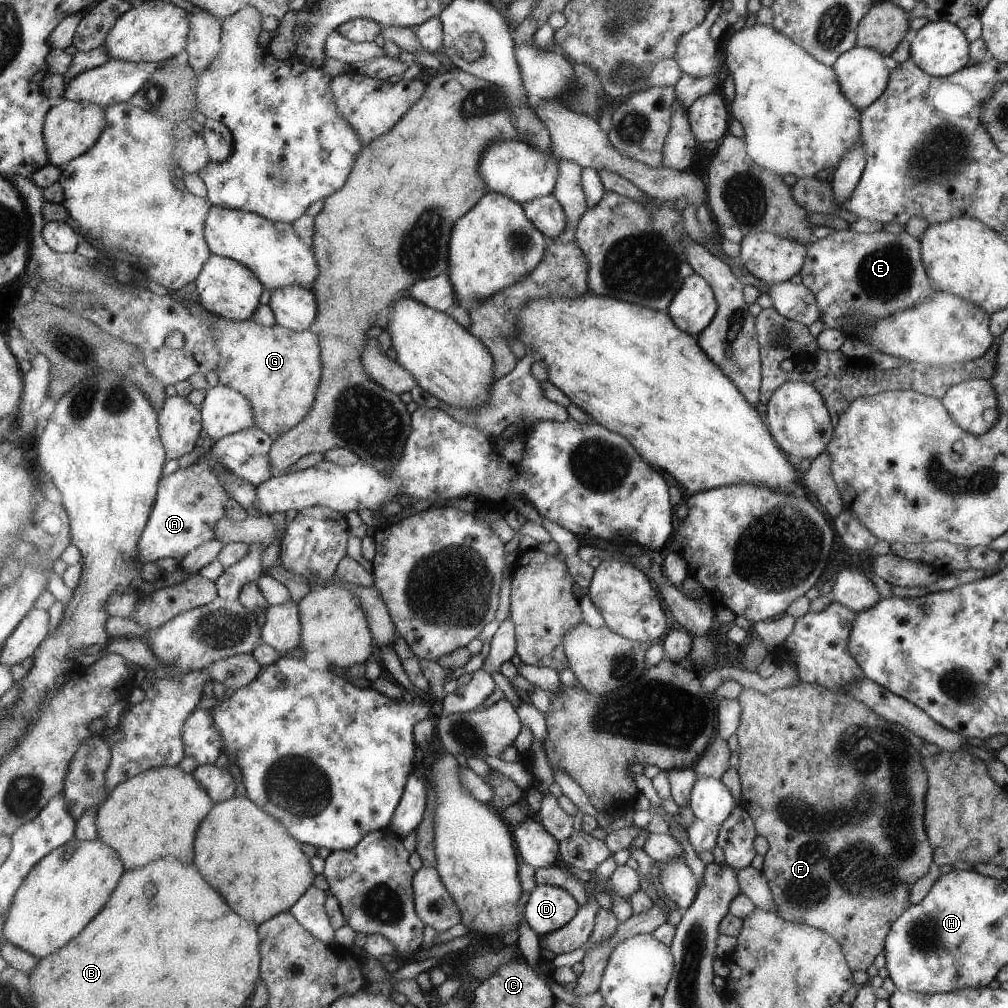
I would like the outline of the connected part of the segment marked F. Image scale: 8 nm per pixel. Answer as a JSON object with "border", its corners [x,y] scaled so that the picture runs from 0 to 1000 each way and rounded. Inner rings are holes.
{"border":[[[792,675],[792,677],[791,677],[791,679],[787,679],[787,681],[783,681],[783,682],[778,682],[778,683],[772,683],[772,684],[770,684],[770,685],[767,685],[767,686],[765,686],[765,688],[764,688],[764,688],[756,688],[756,688],[753,688],[753,687],[752,687],[752,686],[750,686],[750,685],[749,685],[749,684],[746,684],[746,683],[738,683],[738,685],[737,685],[737,686],[736,686],[736,688],[735,688],[735,688],[734,688],[734,689],[733,689],[733,690],[732,690],[732,691],[731,691],[731,692],[730,692],[730,693],[731,693],[731,694],[732,694],[732,695],[733,695],[733,696],[734,696],[734,699],[735,699],[735,700],[736,700],[736,701],[735,701],[735,708],[734,708],[734,717],[733,717],[733,720],[731,720],[731,722],[730,722],[730,726],[729,726],[729,728],[730,728],[730,730],[731,730],[731,732],[732,732],[732,740],[733,740],[733,743],[732,743],[732,762],[731,762],[731,763],[730,763],[730,765],[731,765],[731,767],[732,767],[732,774],[733,774],[733,776],[734,776],[734,791],[733,791],[733,792],[732,792],[732,798],[733,798],[733,800],[735,800],[735,802],[736,802],[736,803],[737,803],[737,804],[739,804],[739,806],[740,806],[740,807],[741,807],[741,808],[744,808],[744,811],[745,811],[745,812],[746,812],[746,814],[747,814],[747,815],[748,815],[748,820],[749,820],[749,823],[750,823],[750,827],[751,827],[751,828],[753,828],[753,829],[757,829],[757,831],[759,831],[759,833],[760,833],[760,834],[761,834],[761,835],[762,835],[762,841],[761,841],[761,844],[760,844],[760,845],[759,845],[759,847],[758,847],[758,849],[757,849],[757,856],[756,856],[756,859],[755,859],[755,861],[756,861],[756,862],[755,862],[755,865],[756,865],[756,868],[757,868],[757,869],[758,869],[758,870],[759,870],[759,873],[760,873],[760,874],[761,874],[761,875],[762,875],[762,880],[763,880],[763,883],[764,883],[764,884],[765,884],[765,889],[766,889],[766,892],[767,892],[767,895],[768,895],[768,896],[769,896],[769,905],[770,905],[770,906],[771,906],[771,907],[772,907],[772,908],[774,908],[774,910],[775,910],[775,911],[776,911],[776,912],[779,912],[779,913],[780,913],[780,914],[785,914],[785,915],[788,915],[788,916],[791,916],[791,917],[793,917],[793,916],[795,916],[795,917],[798,917],[798,918],[801,918],[801,919],[804,919],[804,920],[807,920],[807,921],[810,921],[810,922],[813,922],[813,923],[815,923],[815,924],[817,924],[817,926],[818,926],[818,927],[821,927],[821,928],[824,928],[824,929],[825,929],[825,930],[826,930],[826,931],[827,931],[827,932],[829,932],[829,934],[830,934],[830,935],[831,935],[831,936],[832,936],[832,938],[833,938],[833,941],[834,941],[834,942],[835,942],[835,943],[836,943],[836,945],[837,945],[837,950],[838,950],[838,951],[839,951],[839,952],[840,952],[840,955],[841,955],[841,959],[842,959],[842,960],[843,960],[843,961],[844,961],[844,962],[857,962],[857,963],[858,963],[858,962],[860,962],[860,960],[862,960],[862,956],[864,956],[864,954],[866,954],[866,952],[868,952],[868,948],[870,948],[870,946],[872,946],[872,944],[874,944],[874,942],[877,942],[877,940],[876,940],[876,931],[878,931],[878,930],[879,930],[879,929],[880,929],[880,927],[881,927],[881,925],[882,925],[882,922],[883,922],[883,921],[884,921],[884,919],[885,919],[885,915],[886,915],[886,914],[888,914],[888,913],[889,913],[889,911],[890,911],[890,910],[892,910],[892,909],[893,909],[893,907],[894,907],[894,906],[896,906],[896,905],[897,905],[897,903],[898,903],[898,902],[900,902],[900,901],[901,901],[901,899],[902,899],[902,898],[903,898],[903,887],[904,887],[904,883],[905,883],[905,882],[906,882],[906,879],[908,879],[908,877],[909,877],[909,875],[910,875],[910,874],[912,874],[912,873],[913,873],[913,871],[914,871],[914,870],[916,870],[916,869],[917,869],[917,867],[918,867],[918,866],[919,866],[919,865],[920,865],[920,863],[922,863],[922,857],[924,857],[924,855],[926,855],[926,853],[924,853],[924,840],[925,840],[925,839],[922,839],[922,837],[920,837],[920,830],[921,830],[921,829],[918,829],[918,824],[919,824],[919,823],[916,823],[916,816],[917,816],[917,810],[916,810],[916,786],[918,786],[918,780],[921,780],[921,776],[918,776],[918,767],[919,767],[919,766],[918,766],[918,763],[917,763],[917,760],[916,760],[916,756],[915,756],[915,748],[914,748],[914,742],[916,742],[916,741],[915,741],[915,738],[916,738],[916,735],[915,735],[915,734],[914,734],[914,733],[913,733],[913,732],[912,732],[912,731],[911,731],[911,730],[910,730],[910,729],[909,729],[909,728],[906,728],[906,725],[902,725],[902,724],[901,724],[901,723],[900,723],[900,722],[899,722],[899,721],[897,721],[897,720],[894,720],[894,719],[893,719],[893,718],[890,718],[890,717],[885,717],[885,716],[884,716],[884,715],[882,715],[882,714],[880,714],[880,713],[877,713],[877,712],[874,712],[874,709],[871,709],[871,708],[868,708],[868,707],[867,707],[867,706],[866,706],[866,705],[863,705],[863,704],[862,704],[862,701],[859,701],[859,700],[858,700],[858,699],[857,699],[857,698],[856,698],[856,697],[855,697],[855,696],[852,696],[852,695],[851,695],[851,694],[850,694],[850,693],[847,693],[847,692],[846,692],[846,691],[845,691],[845,690],[844,690],[844,689],[841,689],[841,688],[840,688],[840,688],[836,688],[836,688],[834,688],[834,689],[833,689],[833,688],[828,688],[828,688],[827,688],[827,687],[826,687],[826,686],[823,686],[823,685],[820,685],[820,684],[819,684],[819,683],[818,683],[818,682],[815,682],[815,681],[813,681],[813,680],[808,680],[808,679],[803,679],[803,678],[800,678],[800,677],[799,677],[799,676],[795,676],[795,675]],[[904,772],[912,772],[912,780],[914,780],[914,782],[916,782],[916,784],[914,784],[914,786],[912,786],[912,804],[910,804],[910,802],[906,802],[906,794],[904,794]],[[834,806],[842,806],[842,813],[826,813],[826,810],[828,810],[828,808],[830,808],[830,810],[834,810]]]}

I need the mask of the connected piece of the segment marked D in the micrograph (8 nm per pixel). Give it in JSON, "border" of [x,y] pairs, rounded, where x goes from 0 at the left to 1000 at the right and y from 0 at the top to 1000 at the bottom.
{"border":[[[531,878],[523,887],[521,913],[535,930],[563,917],[574,896],[559,880]]]}

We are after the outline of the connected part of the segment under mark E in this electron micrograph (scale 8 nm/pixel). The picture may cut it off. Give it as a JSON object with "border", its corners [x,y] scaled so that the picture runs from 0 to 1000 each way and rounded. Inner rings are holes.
{"border":[[[842,227],[826,229],[818,236],[807,238],[800,248],[801,254],[793,274],[795,282],[809,293],[813,316],[818,324],[834,326],[839,323],[839,319],[833,315],[842,313],[844,316],[863,316],[866,320],[904,307],[910,301],[915,302],[927,293],[928,289],[922,285],[920,269],[914,258],[912,237],[897,228],[893,231],[870,229],[862,232],[847,231]]]}

